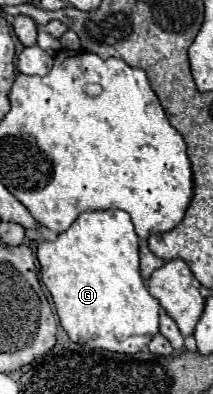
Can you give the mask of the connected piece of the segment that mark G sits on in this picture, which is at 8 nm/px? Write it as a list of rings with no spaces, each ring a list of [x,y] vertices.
[[[88,210],[82,212],[74,224],[60,232],[56,240],[44,240],[36,250],[40,262],[42,282],[52,294],[56,314],[62,328],[72,342],[86,344],[90,348],[104,348],[118,354],[136,354],[148,346],[154,334],[158,334],[160,304],[150,296],[138,270],[138,236],[134,224],[124,210]]]

